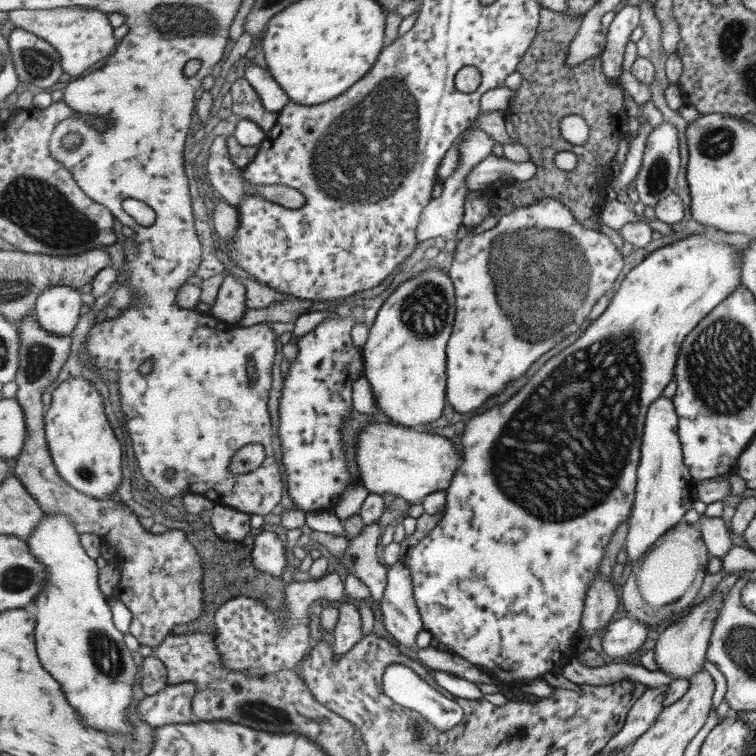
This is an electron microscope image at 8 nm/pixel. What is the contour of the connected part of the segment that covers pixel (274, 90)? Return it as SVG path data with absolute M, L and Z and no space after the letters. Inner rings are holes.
M252 62L245 68L245 77L254 86L256 91L260 93L265 109L280 114L289 104L289 95L275 80L270 71Z

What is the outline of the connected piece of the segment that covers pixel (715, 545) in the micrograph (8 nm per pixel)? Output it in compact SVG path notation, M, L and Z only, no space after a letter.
M700 516L697 523L710 557L722 558L734 546L729 538L730 531L721 517Z

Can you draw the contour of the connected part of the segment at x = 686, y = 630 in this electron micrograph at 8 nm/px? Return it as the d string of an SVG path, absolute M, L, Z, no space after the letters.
M717 587L711 589L710 596L703 598L703 602L689 607L681 617L675 618L675 624L667 626L659 633L652 650L655 664L663 674L669 674L675 679L685 678L688 680L696 672L702 670L703 662L706 660L705 656L707 656L712 626L719 616L719 611L723 608L723 599L727 598L727 594L720 594Z

